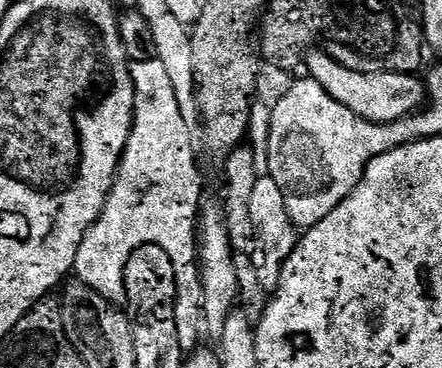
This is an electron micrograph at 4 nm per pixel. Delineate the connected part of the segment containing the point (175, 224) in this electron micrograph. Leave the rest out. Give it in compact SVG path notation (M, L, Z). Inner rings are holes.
M156 57L144 62L131 62L131 75L133 76L133 88L135 89L135 119L129 132L129 140L123 149L122 158L119 159L119 172L115 176L115 183L111 186L111 194L107 197L105 208L101 212L99 219L85 232L85 240L81 240L81 248L77 248L77 260L75 261L73 274L78 281L83 282L89 288L93 288L93 292L105 296L105 300L116 304L123 304L127 301L127 293L125 292L125 264L129 264L129 256L133 256L133 252L142 246L160 246L161 248L165 248L165 252L169 252L169 256L173 260L175 279L177 280L177 288L179 289L179 297L177 299L179 336L183 340L184 351L190 352L200 345L199 330L201 334L201 319L203 318L203 276L199 268L199 252L197 249L197 223L201 213L201 203L205 198L205 195L203 195L203 178L199 175L198 164L195 163L195 146L191 143L194 142L193 136L189 132L185 120L181 120L181 108L177 108L177 92L173 90L173 83L169 80L169 72L165 70L165 64L161 64Z

